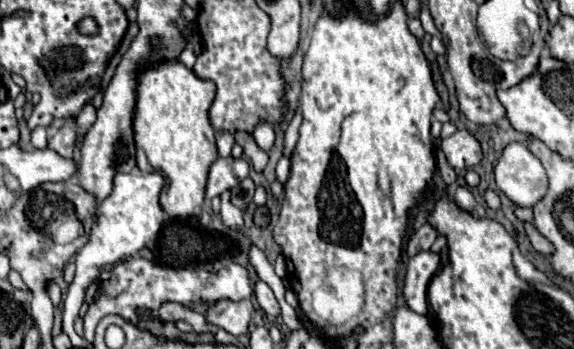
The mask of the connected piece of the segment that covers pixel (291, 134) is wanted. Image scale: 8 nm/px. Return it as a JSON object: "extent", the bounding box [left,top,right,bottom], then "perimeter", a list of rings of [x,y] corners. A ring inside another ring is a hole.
{"extent":[284,111,302,155],"perimeter":[[[296,111],[294,113],[294,117],[292,117],[292,121],[288,123],[288,127],[286,127],[286,141],[284,141],[284,155],[292,155],[292,149],[294,149],[294,145],[296,145],[296,141],[298,141],[298,127],[300,127],[300,123],[302,123],[302,113],[300,111]]]}

